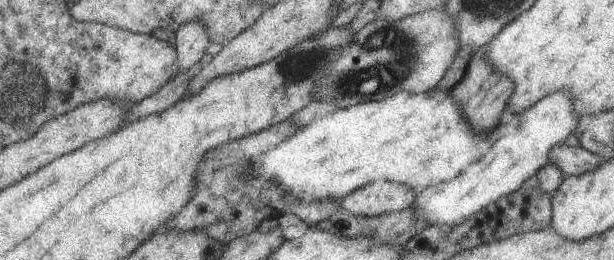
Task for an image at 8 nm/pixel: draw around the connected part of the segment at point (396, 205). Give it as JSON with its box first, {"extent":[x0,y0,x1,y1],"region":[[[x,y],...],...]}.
{"extent":[340,180,416,217],"region":[[[376,180],[345,195],[340,205],[351,214],[376,217],[411,207],[416,193],[406,184]]]}

